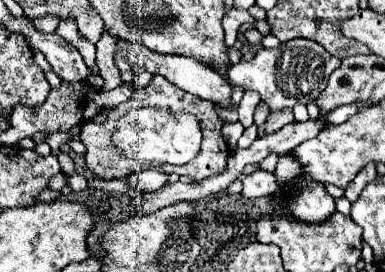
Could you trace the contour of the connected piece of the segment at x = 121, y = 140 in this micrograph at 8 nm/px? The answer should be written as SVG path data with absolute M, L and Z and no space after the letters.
M133 109L125 115L115 133L113 143L131 159L147 161L147 163L171 163L171 165L185 165L199 153L201 147L201 129L193 115L171 115L161 109Z

